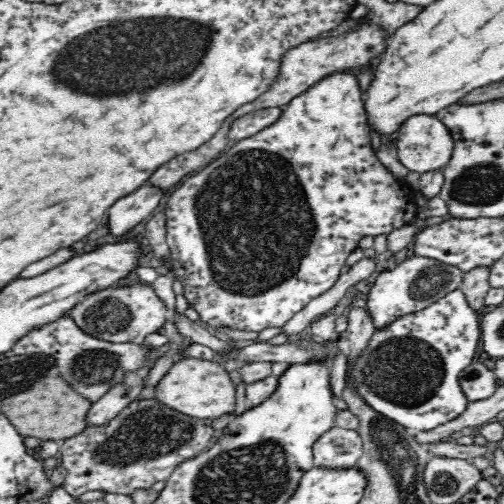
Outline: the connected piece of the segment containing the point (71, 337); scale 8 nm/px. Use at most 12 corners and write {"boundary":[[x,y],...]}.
{"boundary":[[69,314],[30,330],[16,356],[44,355],[91,406],[146,370],[144,345],[98,340]]}

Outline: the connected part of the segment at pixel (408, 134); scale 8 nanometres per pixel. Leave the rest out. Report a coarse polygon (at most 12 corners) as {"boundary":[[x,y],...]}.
{"boundary":[[415,114],[395,144],[409,171],[442,169],[453,140],[441,119]]}

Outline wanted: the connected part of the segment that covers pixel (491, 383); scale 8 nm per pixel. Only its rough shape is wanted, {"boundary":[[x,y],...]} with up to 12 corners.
{"boundary":[[479,363],[460,373],[468,401],[490,398],[497,390],[495,374]]}

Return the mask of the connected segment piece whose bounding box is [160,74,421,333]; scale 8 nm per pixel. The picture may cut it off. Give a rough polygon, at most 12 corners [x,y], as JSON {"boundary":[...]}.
{"boundary":[[330,74],[162,204],[212,328],[281,328],[421,216]]}

